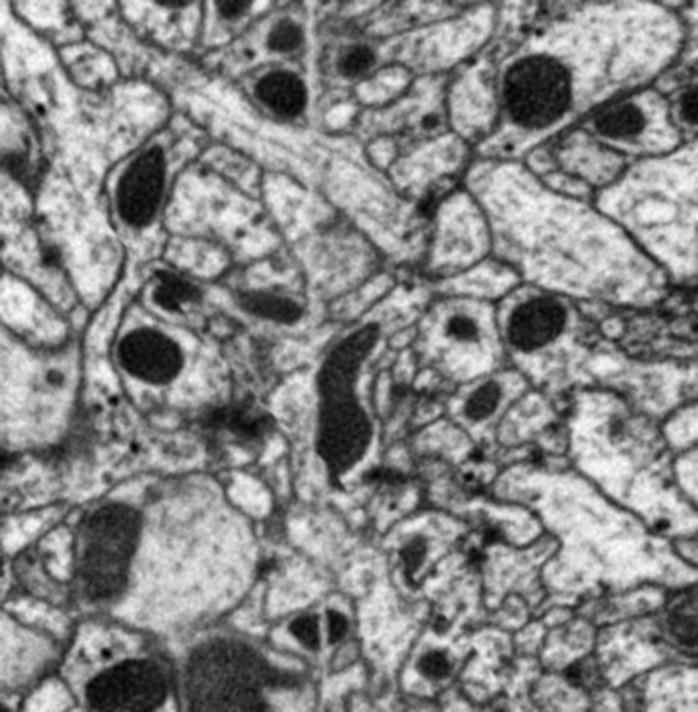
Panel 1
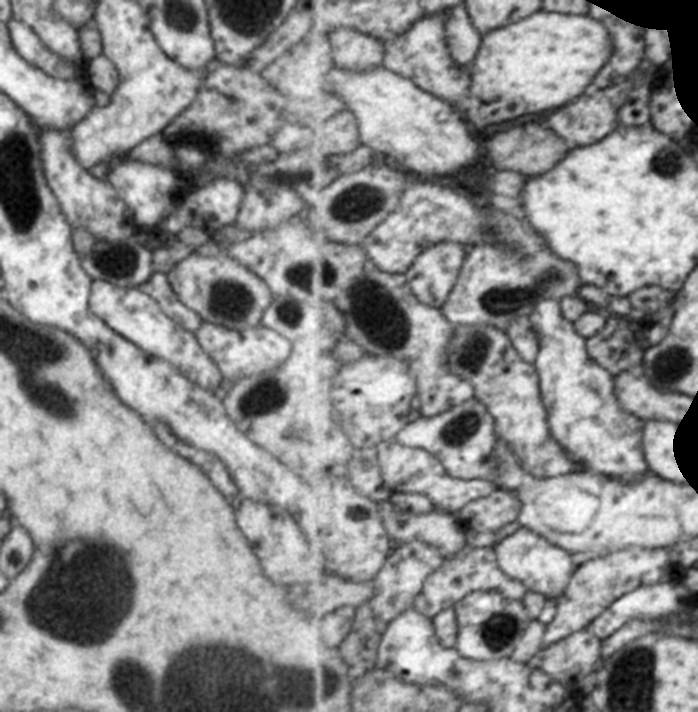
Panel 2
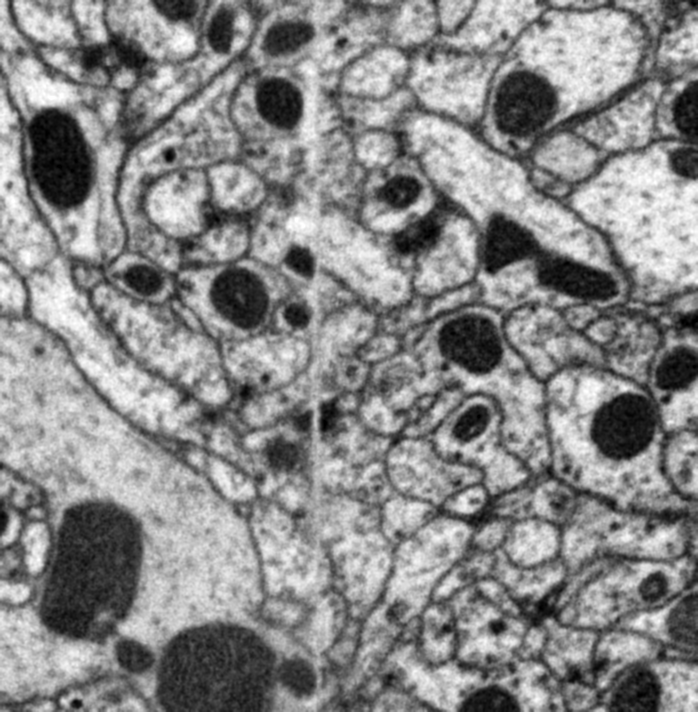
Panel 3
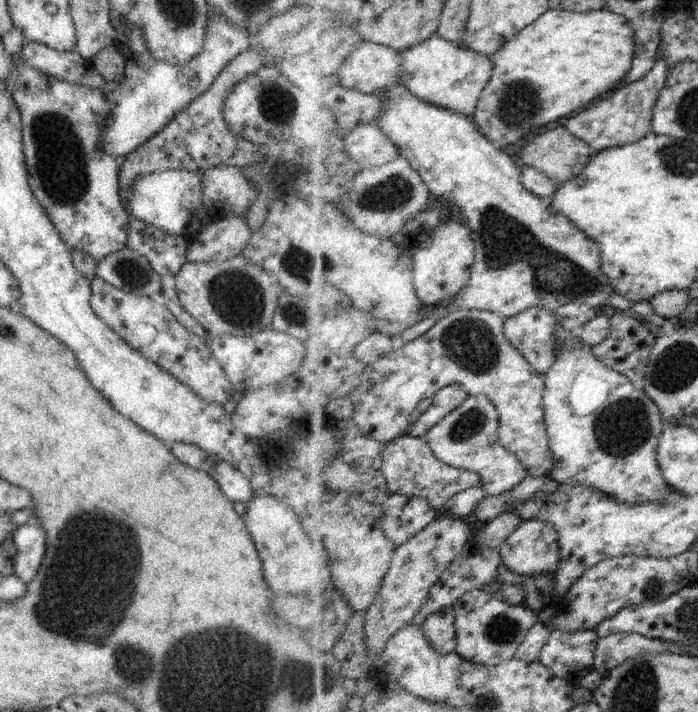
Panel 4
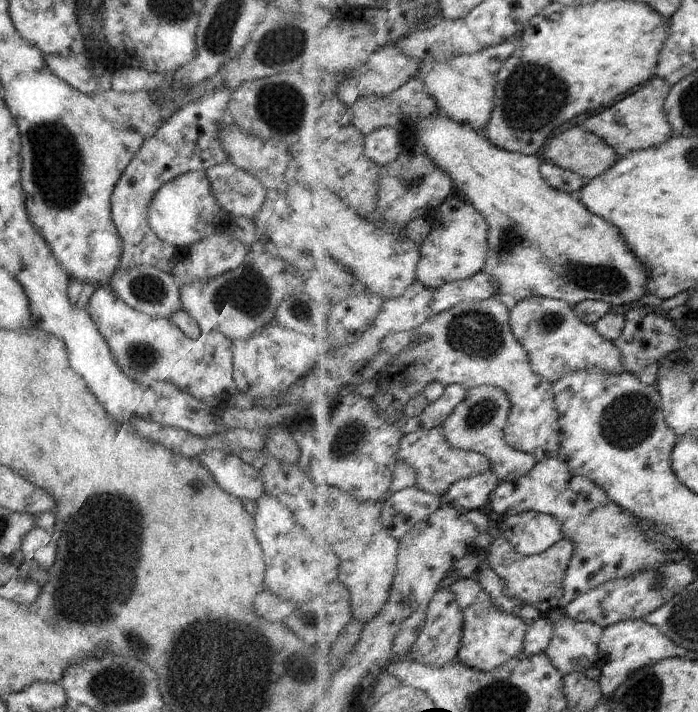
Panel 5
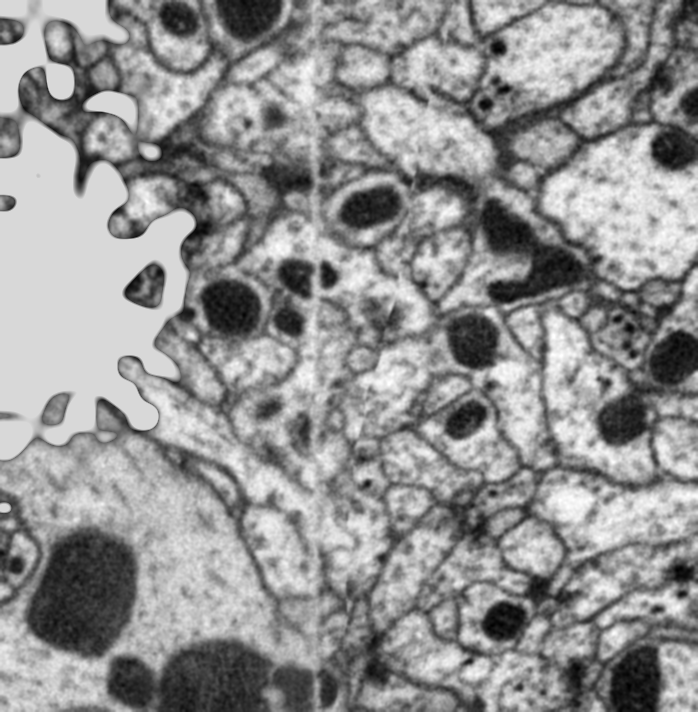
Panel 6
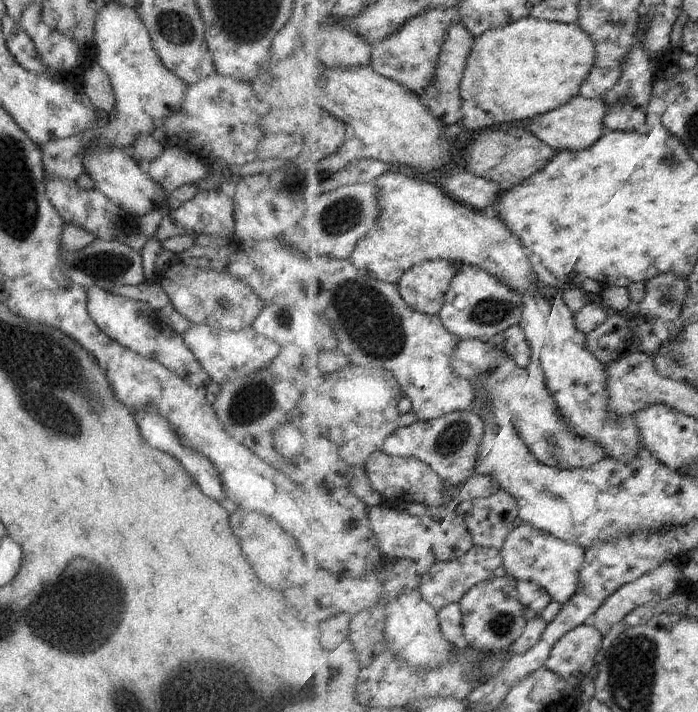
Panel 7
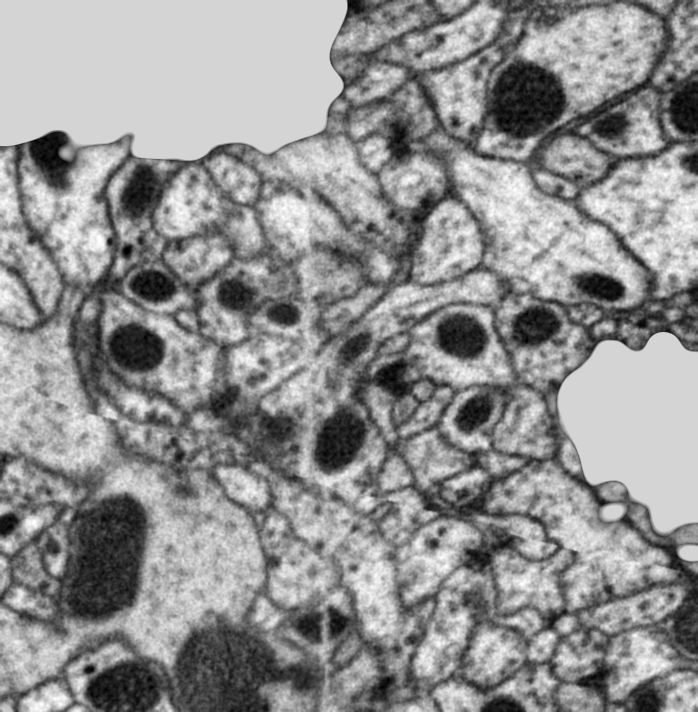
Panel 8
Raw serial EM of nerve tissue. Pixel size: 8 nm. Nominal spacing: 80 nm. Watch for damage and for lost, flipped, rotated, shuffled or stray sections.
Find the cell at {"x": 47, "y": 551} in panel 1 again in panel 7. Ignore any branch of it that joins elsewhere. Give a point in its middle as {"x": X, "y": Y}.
{"x": 4, "y": 560}

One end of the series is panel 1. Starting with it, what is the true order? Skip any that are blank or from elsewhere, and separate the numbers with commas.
1, 8, 5, 3, 4, 6, 2, 7

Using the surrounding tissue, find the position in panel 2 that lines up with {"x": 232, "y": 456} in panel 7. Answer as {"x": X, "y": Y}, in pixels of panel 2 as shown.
{"x": 237, "y": 448}

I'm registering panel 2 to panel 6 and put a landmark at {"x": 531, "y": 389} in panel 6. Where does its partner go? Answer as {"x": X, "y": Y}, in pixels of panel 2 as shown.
{"x": 530, "y": 397}

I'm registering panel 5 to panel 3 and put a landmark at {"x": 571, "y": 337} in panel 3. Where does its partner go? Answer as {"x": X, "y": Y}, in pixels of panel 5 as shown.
{"x": 575, "y": 331}

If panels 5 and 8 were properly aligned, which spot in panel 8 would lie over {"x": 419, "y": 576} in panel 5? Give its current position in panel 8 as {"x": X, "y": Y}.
{"x": 423, "y": 584}

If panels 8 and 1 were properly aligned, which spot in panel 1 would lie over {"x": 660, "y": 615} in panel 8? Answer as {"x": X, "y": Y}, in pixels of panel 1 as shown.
{"x": 647, "y": 606}

